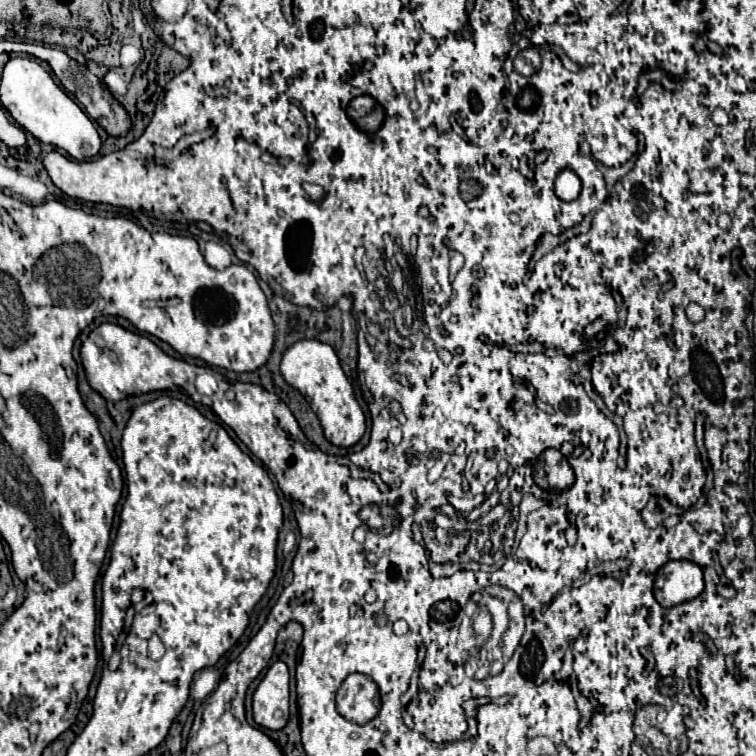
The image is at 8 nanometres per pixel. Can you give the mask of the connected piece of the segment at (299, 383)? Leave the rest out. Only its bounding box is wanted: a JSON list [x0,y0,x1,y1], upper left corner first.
[281,340,365,446]

